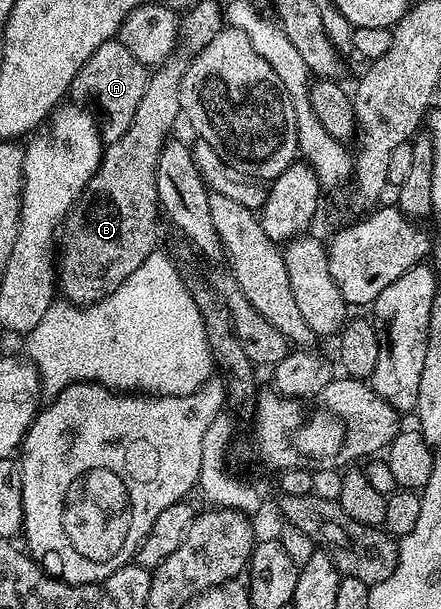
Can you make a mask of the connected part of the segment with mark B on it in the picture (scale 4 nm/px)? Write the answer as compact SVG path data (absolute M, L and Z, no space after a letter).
M181 55L170 56L164 64L149 72L143 102L139 102L139 110L135 110L135 122L131 122L131 127L127 134L123 134L123 138L119 138L102 151L100 166L63 221L59 232L59 263L55 268L55 280L59 285L60 295L62 292L65 295L62 297L70 304L96 304L104 296L110 296L120 284L131 278L131 274L135 274L135 270L139 270L139 266L143 266L143 262L158 247L159 205L155 170L159 166L159 154L163 154L163 146L174 135L173 127L181 116L179 90L190 61L188 55Z

